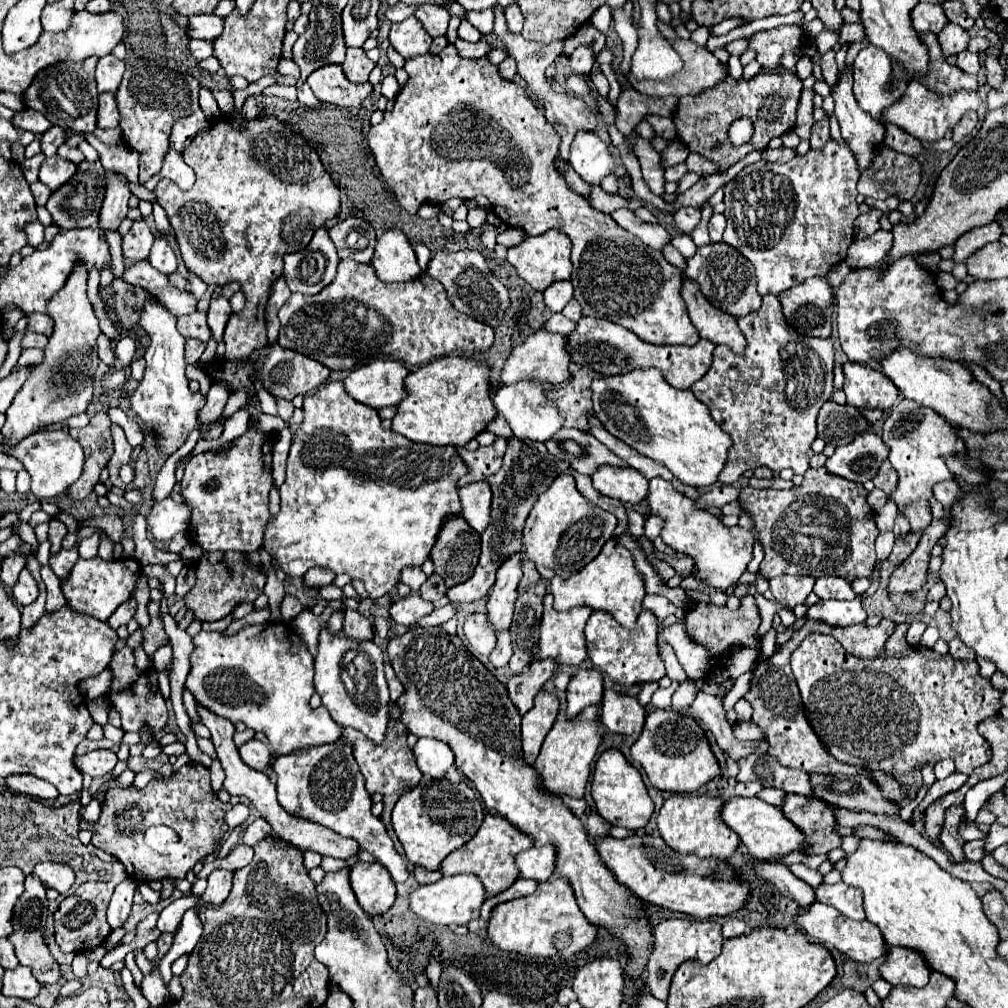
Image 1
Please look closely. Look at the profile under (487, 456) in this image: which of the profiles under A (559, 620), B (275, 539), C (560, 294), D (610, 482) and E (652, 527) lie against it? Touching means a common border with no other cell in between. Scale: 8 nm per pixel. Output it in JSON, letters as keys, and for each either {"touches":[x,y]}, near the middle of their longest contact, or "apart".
{"A":"apart","B":{"touches":[464,465]},"C":"apart","D":"apart","E":"apart"}

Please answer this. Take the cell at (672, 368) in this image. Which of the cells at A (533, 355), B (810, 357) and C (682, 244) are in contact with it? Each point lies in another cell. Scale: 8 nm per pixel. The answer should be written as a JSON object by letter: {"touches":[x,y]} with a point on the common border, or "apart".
{"A":{"touches":[566,350]},"B":{"touches":[708,368]},"C":"apart"}

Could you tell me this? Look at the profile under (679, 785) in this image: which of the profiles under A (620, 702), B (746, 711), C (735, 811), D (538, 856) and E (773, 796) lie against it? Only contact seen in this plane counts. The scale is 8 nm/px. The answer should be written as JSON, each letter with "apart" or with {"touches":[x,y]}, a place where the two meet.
{"A":{"touches":[642,726]},"B":"apart","C":"apart","D":"apart","E":"apart"}

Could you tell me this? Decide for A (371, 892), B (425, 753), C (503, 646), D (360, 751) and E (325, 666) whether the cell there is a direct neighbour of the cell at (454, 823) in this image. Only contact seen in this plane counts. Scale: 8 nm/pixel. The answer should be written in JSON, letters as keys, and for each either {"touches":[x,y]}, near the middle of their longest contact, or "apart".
{"A":"apart","B":{"touches":[433,778]},"C":"apart","D":{"touches":[415,785]},"E":"apart"}

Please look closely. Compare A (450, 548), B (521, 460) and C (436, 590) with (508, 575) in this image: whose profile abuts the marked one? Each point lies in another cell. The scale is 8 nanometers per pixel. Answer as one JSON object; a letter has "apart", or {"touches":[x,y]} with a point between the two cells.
{"A":"apart","B":{"touches":[498,569]},"C":"apart"}

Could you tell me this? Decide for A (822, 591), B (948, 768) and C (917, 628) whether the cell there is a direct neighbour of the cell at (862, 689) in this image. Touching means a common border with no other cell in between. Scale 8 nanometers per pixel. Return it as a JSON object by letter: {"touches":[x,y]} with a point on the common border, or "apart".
{"A":"apart","B":{"touches":[945,759]},"C":{"touches":[906,638]}}

